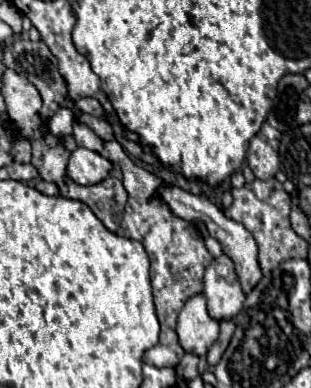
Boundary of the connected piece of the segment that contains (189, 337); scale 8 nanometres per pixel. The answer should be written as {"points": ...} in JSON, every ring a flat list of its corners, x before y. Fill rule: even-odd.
{"points":[[193,295,177,319,177,337,187,353,203,357,219,337,219,323,209,317,203,295]]}

